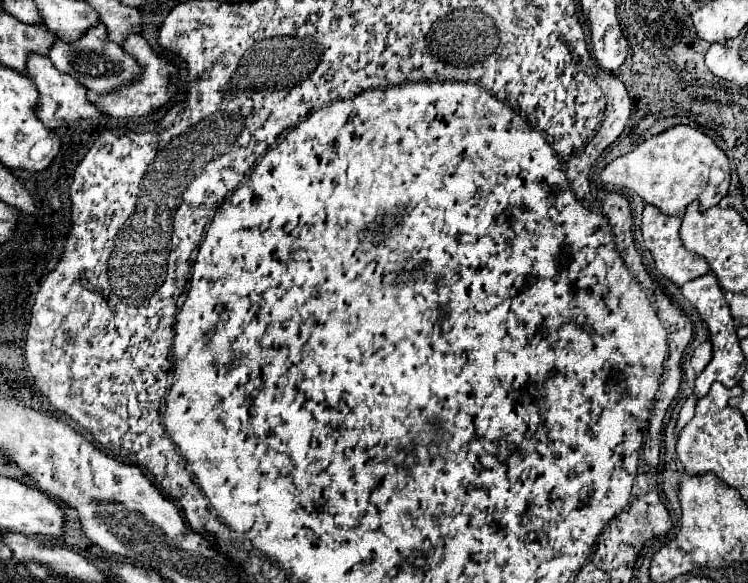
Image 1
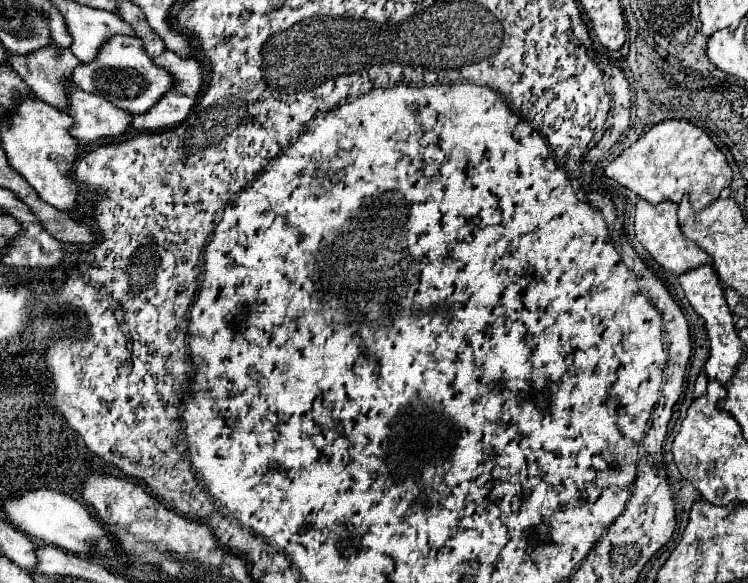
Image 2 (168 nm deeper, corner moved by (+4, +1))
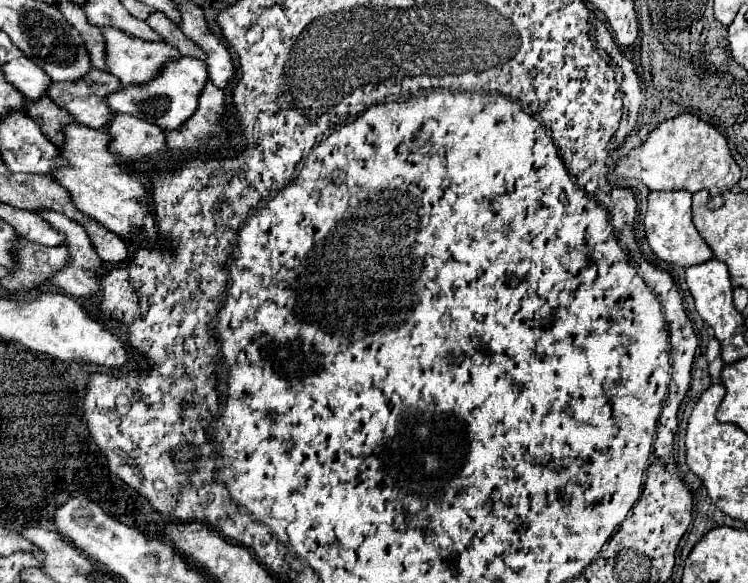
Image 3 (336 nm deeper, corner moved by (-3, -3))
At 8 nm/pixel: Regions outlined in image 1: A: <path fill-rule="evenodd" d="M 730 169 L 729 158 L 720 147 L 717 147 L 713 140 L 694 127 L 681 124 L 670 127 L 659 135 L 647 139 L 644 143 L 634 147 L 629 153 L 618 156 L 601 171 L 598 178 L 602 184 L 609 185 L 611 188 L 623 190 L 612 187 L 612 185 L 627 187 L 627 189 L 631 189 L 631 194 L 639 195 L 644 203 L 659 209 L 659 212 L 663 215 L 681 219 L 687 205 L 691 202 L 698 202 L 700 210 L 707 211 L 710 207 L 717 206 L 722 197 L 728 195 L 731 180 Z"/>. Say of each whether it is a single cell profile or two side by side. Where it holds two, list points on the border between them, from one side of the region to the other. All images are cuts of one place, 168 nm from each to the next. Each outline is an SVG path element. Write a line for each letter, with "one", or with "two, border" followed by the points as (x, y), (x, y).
A: one

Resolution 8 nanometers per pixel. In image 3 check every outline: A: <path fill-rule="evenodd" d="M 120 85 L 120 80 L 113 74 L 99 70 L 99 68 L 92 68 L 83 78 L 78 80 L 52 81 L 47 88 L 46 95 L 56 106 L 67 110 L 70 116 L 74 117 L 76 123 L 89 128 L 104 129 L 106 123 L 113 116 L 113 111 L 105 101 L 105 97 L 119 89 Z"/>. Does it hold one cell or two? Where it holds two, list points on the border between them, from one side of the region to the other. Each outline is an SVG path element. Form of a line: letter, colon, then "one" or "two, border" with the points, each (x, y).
A: one

